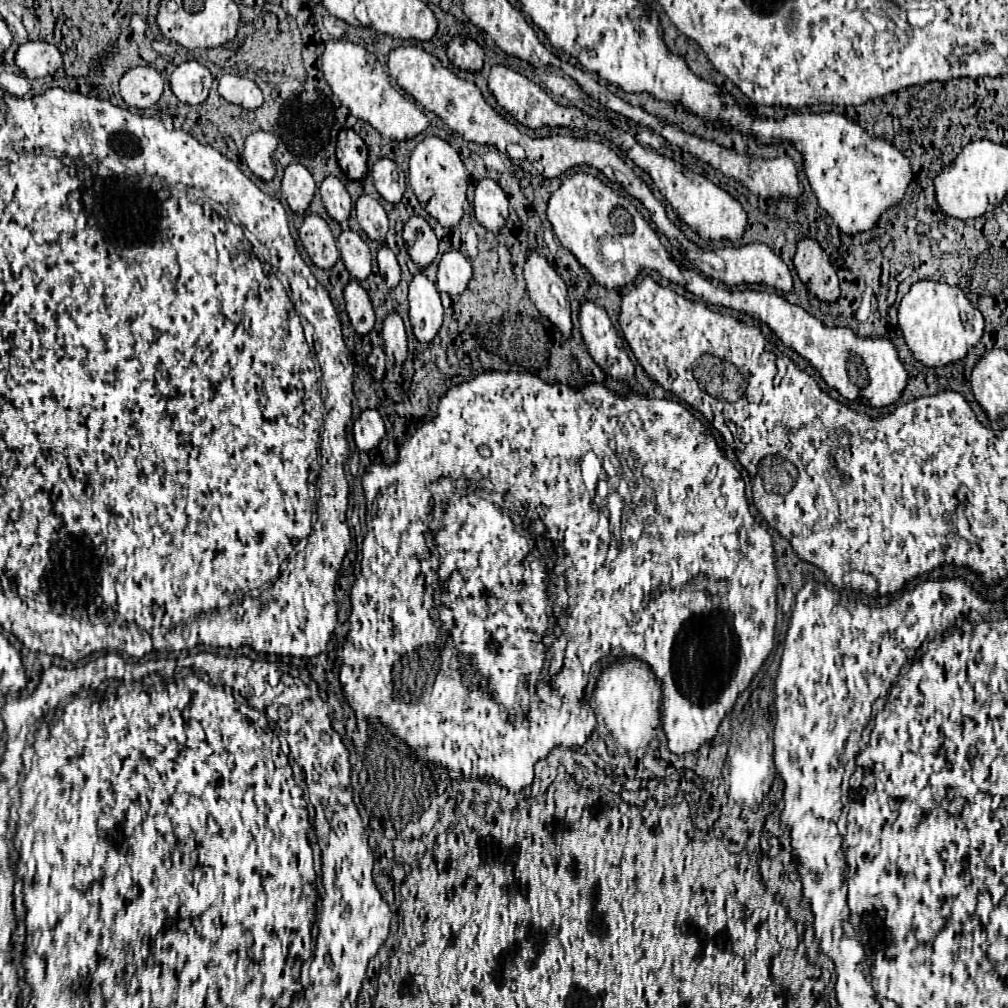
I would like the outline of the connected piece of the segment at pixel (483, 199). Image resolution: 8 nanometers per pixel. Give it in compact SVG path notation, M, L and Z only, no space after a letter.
M484 178L476 186L474 216L492 234L500 234L510 214L508 198L498 182Z

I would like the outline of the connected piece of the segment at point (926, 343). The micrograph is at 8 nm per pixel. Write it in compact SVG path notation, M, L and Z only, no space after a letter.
M932 280L916 282L902 298L898 308L898 326L914 358L932 368L962 360L984 334L984 318L962 294L962 290Z

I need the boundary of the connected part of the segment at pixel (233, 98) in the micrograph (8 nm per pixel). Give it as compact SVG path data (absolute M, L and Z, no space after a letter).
M234 74L222 76L222 78L218 80L218 94L220 94L226 102L236 104L236 106L246 108L246 110L256 110L256 108L260 108L262 102L264 102L260 88L258 88L250 78L234 76Z

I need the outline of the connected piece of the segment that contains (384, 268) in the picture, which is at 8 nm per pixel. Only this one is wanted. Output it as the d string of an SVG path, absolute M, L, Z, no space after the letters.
M382 246L376 254L376 260L378 260L378 266L380 266L380 274L386 282L388 288L396 288L398 282L400 282L400 266L398 266L398 260L396 260L396 254L388 248L388 246Z

